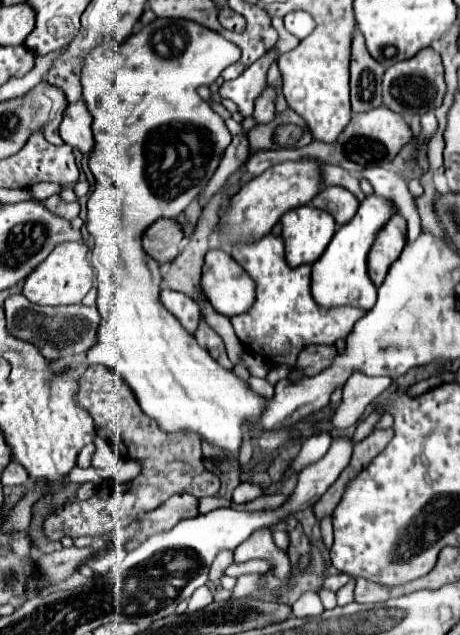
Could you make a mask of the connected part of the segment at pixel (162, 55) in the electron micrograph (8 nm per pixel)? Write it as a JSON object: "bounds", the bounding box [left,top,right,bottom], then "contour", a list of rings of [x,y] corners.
{"bounds":[82,19,302,457],"contour":[[[156,19],[142,31],[130,35],[124,45],[112,43],[110,49],[102,45],[92,49],[82,69],[84,103],[94,119],[92,131],[96,141],[88,161],[96,179],[96,189],[88,199],[86,227],[94,241],[92,267],[96,269],[98,283],[96,307],[102,317],[98,341],[90,347],[86,359],[88,363],[102,363],[116,371],[134,391],[142,411],[154,419],[164,433],[196,433],[202,441],[232,457],[238,457],[244,445],[244,427],[262,455],[270,455],[282,445],[300,439],[302,433],[298,429],[260,429],[256,425],[266,409],[266,399],[254,393],[232,369],[224,369],[214,361],[210,353],[184,331],[180,321],[158,303],[162,281],[160,267],[142,249],[140,239],[142,231],[156,219],[178,217],[214,175],[232,135],[222,117],[198,97],[196,89],[214,83],[220,73],[238,59],[240,49],[206,27],[188,23],[186,19]]]}

